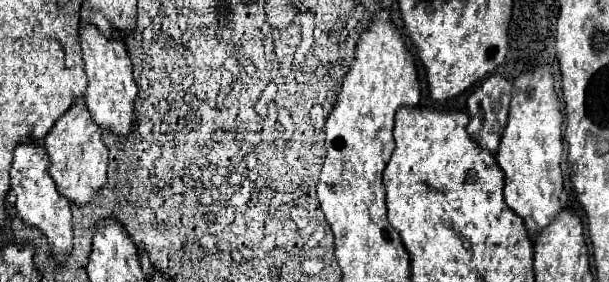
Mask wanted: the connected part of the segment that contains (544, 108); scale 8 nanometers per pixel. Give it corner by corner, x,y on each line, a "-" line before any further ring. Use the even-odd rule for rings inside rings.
534,68
514,80
508,124
496,160
506,174
504,200
524,220
530,238
536,238
562,210
562,120
550,68

